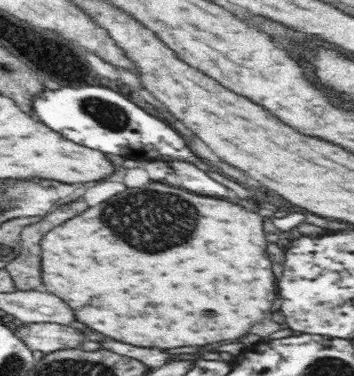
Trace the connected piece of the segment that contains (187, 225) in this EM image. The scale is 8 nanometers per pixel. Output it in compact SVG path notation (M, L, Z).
M162 181L150 182L146 188L128 188L110 198L104 208L87 208L80 216L68 219L62 226L55 226L42 237L41 250L41 283L46 285L46 291L68 304L76 312L77 320L90 327L90 331L132 346L180 348L236 340L240 334L248 334L250 328L258 324L258 318L266 318L266 312L276 300L262 216L246 212L228 200L198 196L182 188L162 184Z

